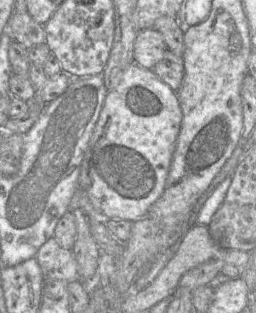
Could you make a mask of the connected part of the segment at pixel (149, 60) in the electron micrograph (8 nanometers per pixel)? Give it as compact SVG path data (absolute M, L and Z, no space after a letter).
M154 27L141 30L134 44L134 62L144 68L153 69L166 50L164 37L159 31Z

